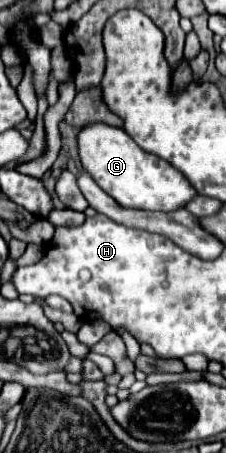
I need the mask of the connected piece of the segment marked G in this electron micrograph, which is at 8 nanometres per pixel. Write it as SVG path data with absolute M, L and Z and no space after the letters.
M89 124L77 136L79 160L83 168L93 176L93 180L123 208L133 210L153 210L153 212L175 212L185 208L197 192L183 178L181 172L167 166L165 160L141 150L135 140L121 128L107 124Z

